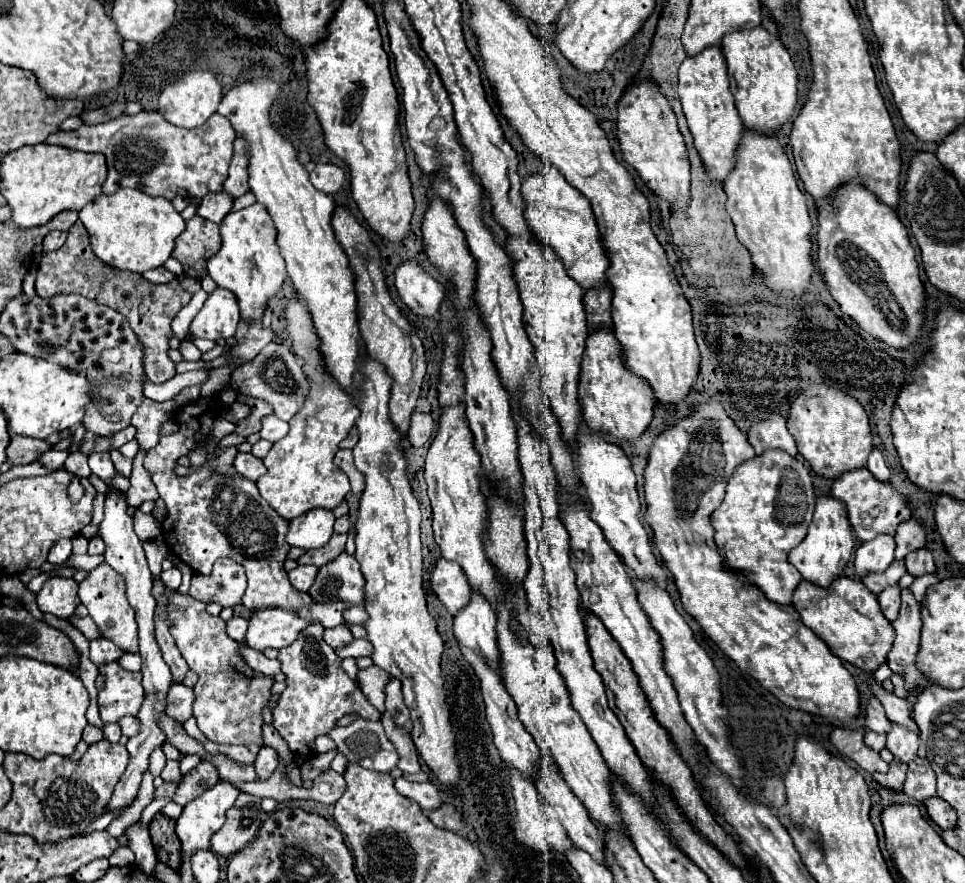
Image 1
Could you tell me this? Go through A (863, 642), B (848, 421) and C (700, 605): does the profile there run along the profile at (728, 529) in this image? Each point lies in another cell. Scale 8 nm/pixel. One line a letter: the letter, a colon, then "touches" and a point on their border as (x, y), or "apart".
A: touches (793, 591)
B: touches (806, 463)
C: touches (719, 551)

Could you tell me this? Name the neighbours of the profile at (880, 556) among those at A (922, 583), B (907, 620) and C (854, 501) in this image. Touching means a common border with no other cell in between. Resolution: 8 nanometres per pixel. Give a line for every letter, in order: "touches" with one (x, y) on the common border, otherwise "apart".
A: apart
B: apart
C: touches (877, 535)

